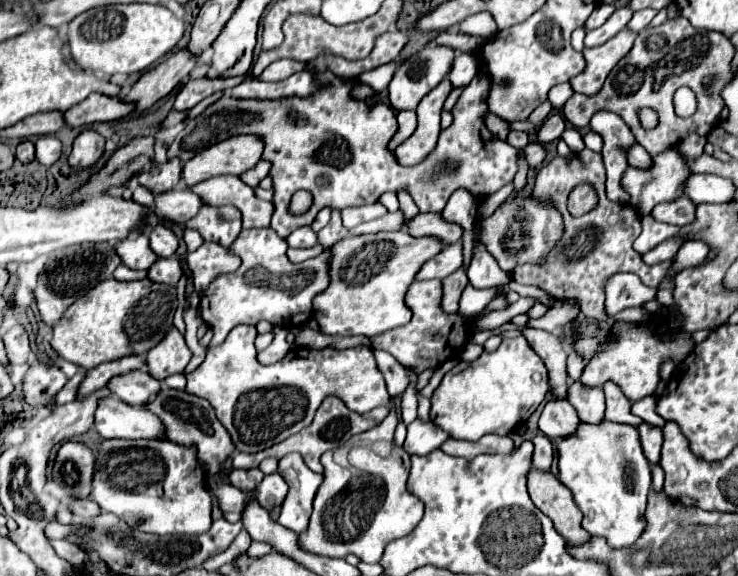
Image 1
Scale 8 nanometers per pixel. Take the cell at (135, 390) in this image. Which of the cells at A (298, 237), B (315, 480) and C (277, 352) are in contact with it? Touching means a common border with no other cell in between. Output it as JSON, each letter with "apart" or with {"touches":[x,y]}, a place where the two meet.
{"A":"apart","B":"apart","C":"apart"}

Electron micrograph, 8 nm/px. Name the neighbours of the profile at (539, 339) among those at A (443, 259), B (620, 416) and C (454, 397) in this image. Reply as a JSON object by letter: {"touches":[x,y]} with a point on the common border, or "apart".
{"A":"apart","B":"apart","C":{"touches":[540,358]}}

